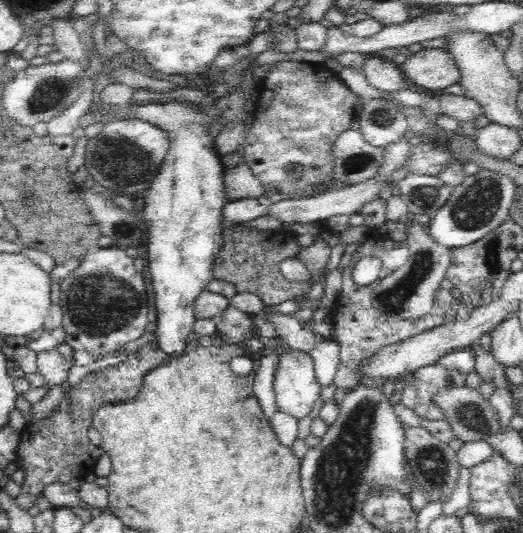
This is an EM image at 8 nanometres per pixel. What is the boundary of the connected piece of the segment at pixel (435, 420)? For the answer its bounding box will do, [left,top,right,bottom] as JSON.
[401,364,465,426]

